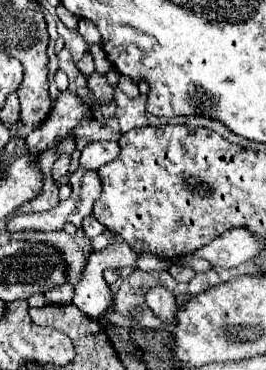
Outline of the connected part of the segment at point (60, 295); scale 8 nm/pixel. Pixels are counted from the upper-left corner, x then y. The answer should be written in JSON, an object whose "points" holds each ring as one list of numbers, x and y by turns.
{"points":[[63,283,63,285,51,287,43,295,45,295,45,301,47,303,53,303,53,305,69,305,71,299,73,299,73,283]]}

